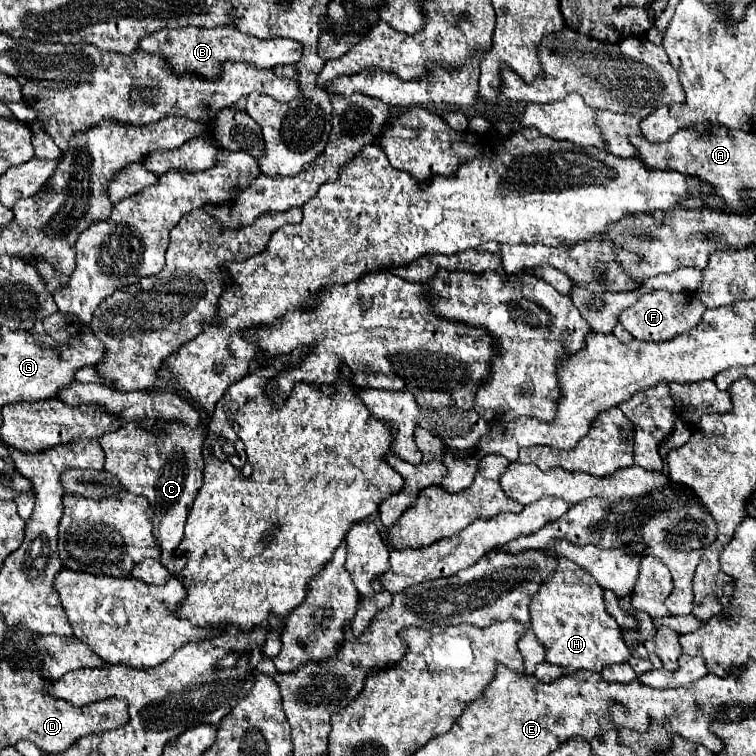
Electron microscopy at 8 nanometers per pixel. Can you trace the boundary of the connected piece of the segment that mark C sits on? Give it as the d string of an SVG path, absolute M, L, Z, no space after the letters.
M205 421L203 427L191 429L181 427L181 423L169 423L163 435L149 433L139 423L125 423L121 429L101 435L99 443L105 451L105 469L121 479L127 491L135 495L145 495L149 499L153 515L153 537L161 547L161 563L171 575L183 571L187 559L185 553L177 553L183 539L183 527L189 515L189 507L197 497L203 483L203 439L207 435Z

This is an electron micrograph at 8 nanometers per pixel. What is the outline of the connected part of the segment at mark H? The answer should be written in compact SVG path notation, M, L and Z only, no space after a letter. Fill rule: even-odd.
M559 555L559 569L547 579L531 601L531 629L545 647L549 663L561 665L565 673L587 669L601 671L605 665L629 661L629 647L617 621L605 611L603 589L577 563Z

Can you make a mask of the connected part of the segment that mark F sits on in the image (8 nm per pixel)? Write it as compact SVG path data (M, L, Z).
M653 291L643 295L633 307L625 309L619 315L621 325L635 337L643 341L669 341L685 331L691 331L701 321L701 315L707 311L707 307L695 297L695 295L683 295L683 293L667 293L667 291Z

